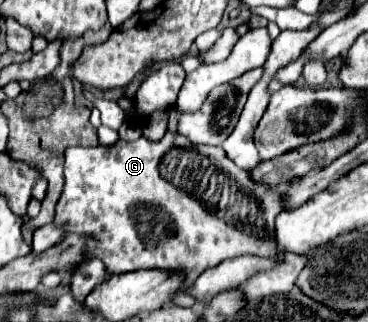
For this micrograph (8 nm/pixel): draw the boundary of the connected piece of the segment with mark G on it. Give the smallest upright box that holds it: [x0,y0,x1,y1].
[54,134,284,286]

